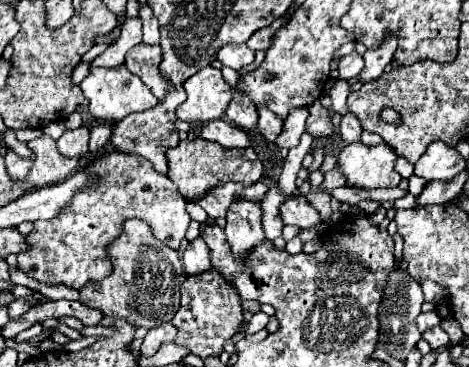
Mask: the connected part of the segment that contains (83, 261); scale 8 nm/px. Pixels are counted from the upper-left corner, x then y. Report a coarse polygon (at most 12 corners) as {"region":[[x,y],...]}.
{"region":[[94,158],[88,186],[34,222],[16,268],[79,290],[110,276],[128,218],[172,250],[192,220],[152,162]]}

